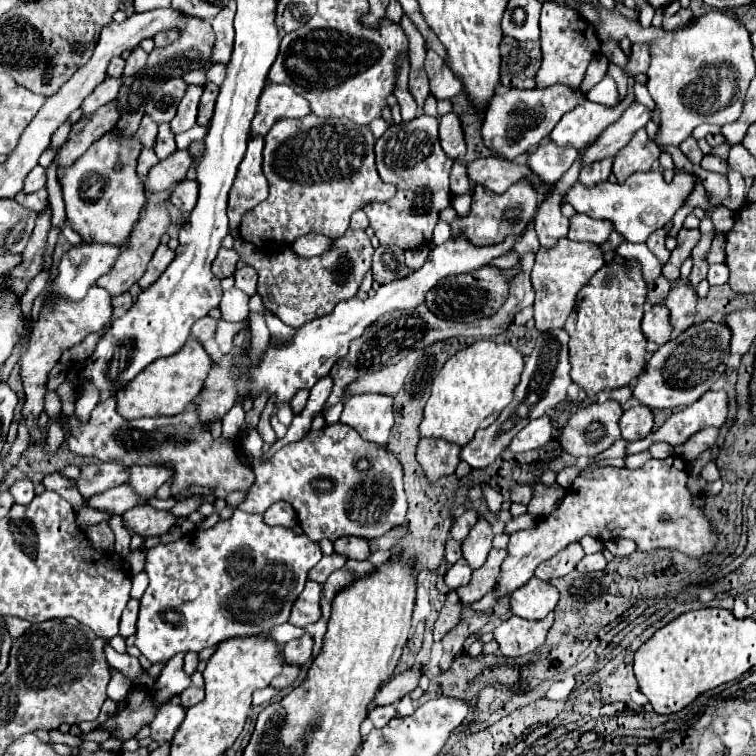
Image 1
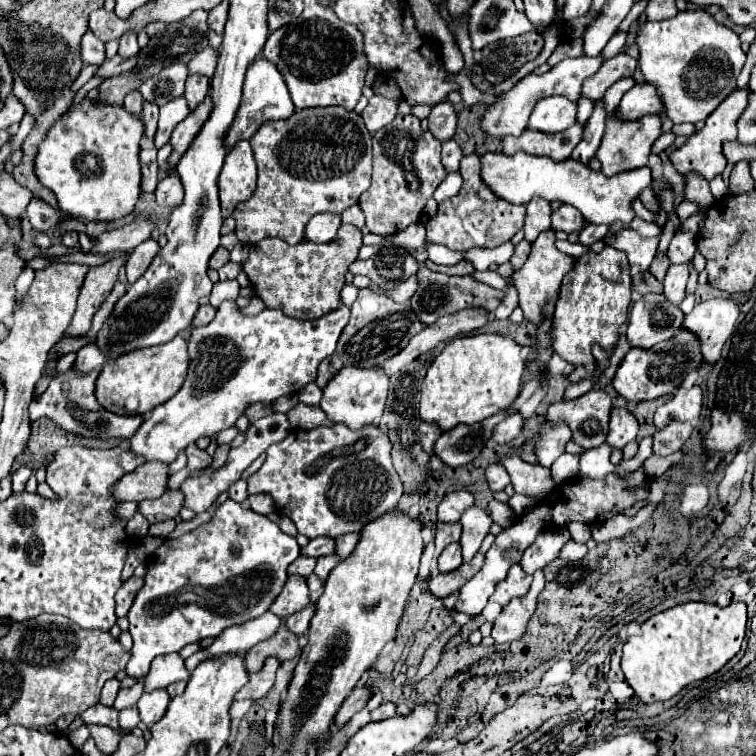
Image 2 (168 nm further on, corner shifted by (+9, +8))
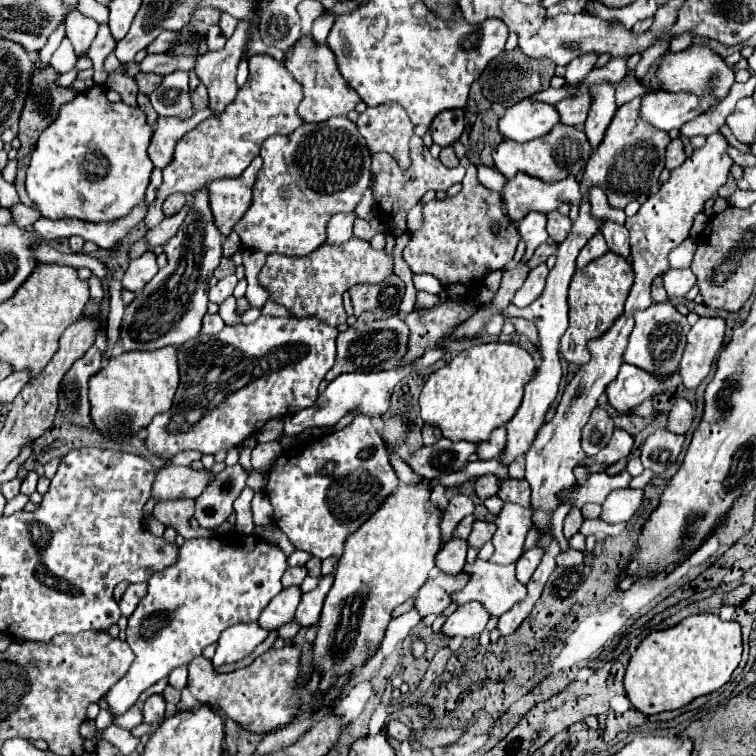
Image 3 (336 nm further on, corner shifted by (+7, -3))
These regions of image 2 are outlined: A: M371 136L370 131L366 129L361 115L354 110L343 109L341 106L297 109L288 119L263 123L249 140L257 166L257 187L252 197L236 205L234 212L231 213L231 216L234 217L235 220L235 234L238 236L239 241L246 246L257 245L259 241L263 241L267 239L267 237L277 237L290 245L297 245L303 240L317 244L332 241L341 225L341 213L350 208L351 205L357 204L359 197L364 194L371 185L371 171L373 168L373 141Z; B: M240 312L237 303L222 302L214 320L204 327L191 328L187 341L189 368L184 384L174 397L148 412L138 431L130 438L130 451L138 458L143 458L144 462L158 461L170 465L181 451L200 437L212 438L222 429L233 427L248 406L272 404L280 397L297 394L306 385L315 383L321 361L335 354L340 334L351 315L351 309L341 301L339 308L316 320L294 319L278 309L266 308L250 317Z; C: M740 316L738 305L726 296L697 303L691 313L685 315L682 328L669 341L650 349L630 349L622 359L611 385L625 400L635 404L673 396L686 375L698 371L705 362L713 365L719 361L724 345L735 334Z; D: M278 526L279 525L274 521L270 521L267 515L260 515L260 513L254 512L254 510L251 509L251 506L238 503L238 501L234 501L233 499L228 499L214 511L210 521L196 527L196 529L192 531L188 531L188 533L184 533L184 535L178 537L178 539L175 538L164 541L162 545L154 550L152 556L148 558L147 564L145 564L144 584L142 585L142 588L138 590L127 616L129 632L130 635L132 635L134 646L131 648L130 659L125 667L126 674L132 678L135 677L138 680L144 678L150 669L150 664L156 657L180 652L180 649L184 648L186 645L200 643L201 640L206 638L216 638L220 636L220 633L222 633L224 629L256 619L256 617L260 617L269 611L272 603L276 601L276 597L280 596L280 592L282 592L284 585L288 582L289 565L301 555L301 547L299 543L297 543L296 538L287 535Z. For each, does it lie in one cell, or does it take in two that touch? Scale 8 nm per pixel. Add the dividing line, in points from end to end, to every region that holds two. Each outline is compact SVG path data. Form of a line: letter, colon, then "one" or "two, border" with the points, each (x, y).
A: two, border (340, 214), (332, 211), (315, 214), (304, 227), (304, 239)
B: one
C: two, border (682, 328), (690, 330), (697, 336), (700, 342), (701, 355), (705, 361)
D: one

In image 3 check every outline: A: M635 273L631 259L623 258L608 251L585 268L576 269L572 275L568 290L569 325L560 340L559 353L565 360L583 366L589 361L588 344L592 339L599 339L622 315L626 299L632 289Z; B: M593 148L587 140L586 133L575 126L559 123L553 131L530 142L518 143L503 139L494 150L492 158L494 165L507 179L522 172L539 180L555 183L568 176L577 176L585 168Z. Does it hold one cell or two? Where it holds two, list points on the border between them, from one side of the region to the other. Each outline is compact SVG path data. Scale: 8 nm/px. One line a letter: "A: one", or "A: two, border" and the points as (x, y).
A: one
B: one

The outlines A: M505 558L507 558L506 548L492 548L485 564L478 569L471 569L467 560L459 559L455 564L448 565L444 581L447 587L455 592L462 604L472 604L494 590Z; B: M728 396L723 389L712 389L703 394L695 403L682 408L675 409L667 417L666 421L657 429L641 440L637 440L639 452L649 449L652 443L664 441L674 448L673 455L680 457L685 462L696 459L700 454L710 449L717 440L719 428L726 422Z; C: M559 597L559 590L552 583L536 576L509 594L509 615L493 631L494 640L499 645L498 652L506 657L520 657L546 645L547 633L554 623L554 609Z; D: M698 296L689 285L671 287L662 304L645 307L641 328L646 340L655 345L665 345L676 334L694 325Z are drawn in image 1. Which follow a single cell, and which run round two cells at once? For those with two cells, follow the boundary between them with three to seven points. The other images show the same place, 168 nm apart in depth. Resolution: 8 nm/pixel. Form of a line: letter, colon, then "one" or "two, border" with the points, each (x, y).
A: two, border (474, 569), (470, 579), (463, 586), (457, 587), (453, 591)
B: two, border (718, 428), (708, 426), (701, 428), (682, 443), (673, 447)
C: two, border (553, 612), (549, 611), (542, 618), (538, 619), (523, 618), (516, 614), (509, 615)
D: two, border (663, 302), (668, 309), (669, 319), (675, 334)

